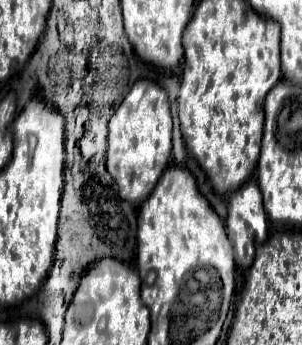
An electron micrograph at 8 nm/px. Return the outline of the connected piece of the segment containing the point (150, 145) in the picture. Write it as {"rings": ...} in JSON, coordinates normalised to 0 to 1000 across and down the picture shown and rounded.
{"rings":[[[460,229],[361,351],[354,496],[381,519],[407,583],[460,594],[500,565],[540,496],[566,478],[566,386],[573,345],[546,264],[507,235]]]}

